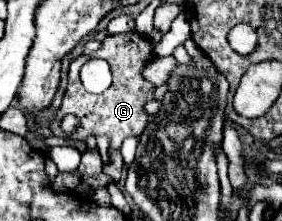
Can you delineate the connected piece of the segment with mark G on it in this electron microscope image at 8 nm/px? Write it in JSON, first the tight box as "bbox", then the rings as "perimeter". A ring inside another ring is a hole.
{"bbox":[50,33,156,149],"perimeter":[[[120,33],[120,35],[108,35],[100,49],[92,53],[92,57],[100,57],[106,59],[112,67],[112,85],[108,91],[104,91],[102,95],[92,95],[84,89],[82,81],[80,81],[80,67],[88,61],[86,55],[80,55],[76,59],[72,59],[70,67],[68,67],[68,83],[66,83],[66,91],[64,91],[64,99],[60,109],[54,113],[52,121],[50,121],[50,131],[56,137],[64,137],[64,139],[76,139],[76,141],[86,141],[90,135],[106,135],[110,139],[110,149],[120,149],[122,141],[126,137],[138,137],[142,135],[142,131],[146,129],[146,123],[150,121],[150,115],[144,111],[144,103],[154,99],[154,85],[150,81],[144,79],[144,69],[146,65],[156,57],[154,55],[154,45],[150,41],[148,35],[142,33]],[[66,113],[74,113],[82,125],[76,129],[74,135],[64,135],[60,131],[60,121]]]}

